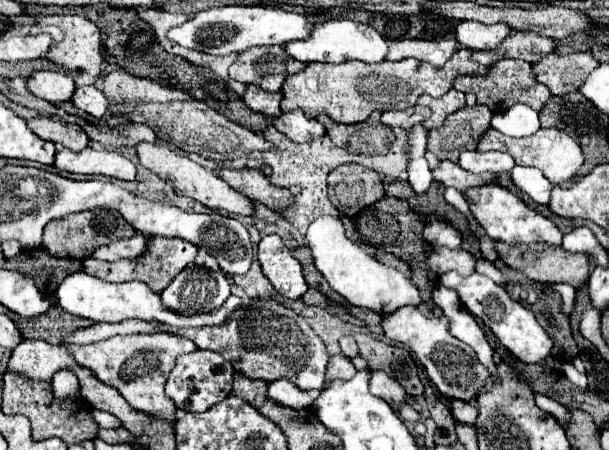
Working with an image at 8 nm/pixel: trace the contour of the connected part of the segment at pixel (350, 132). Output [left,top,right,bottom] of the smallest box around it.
[317,113,395,155]

